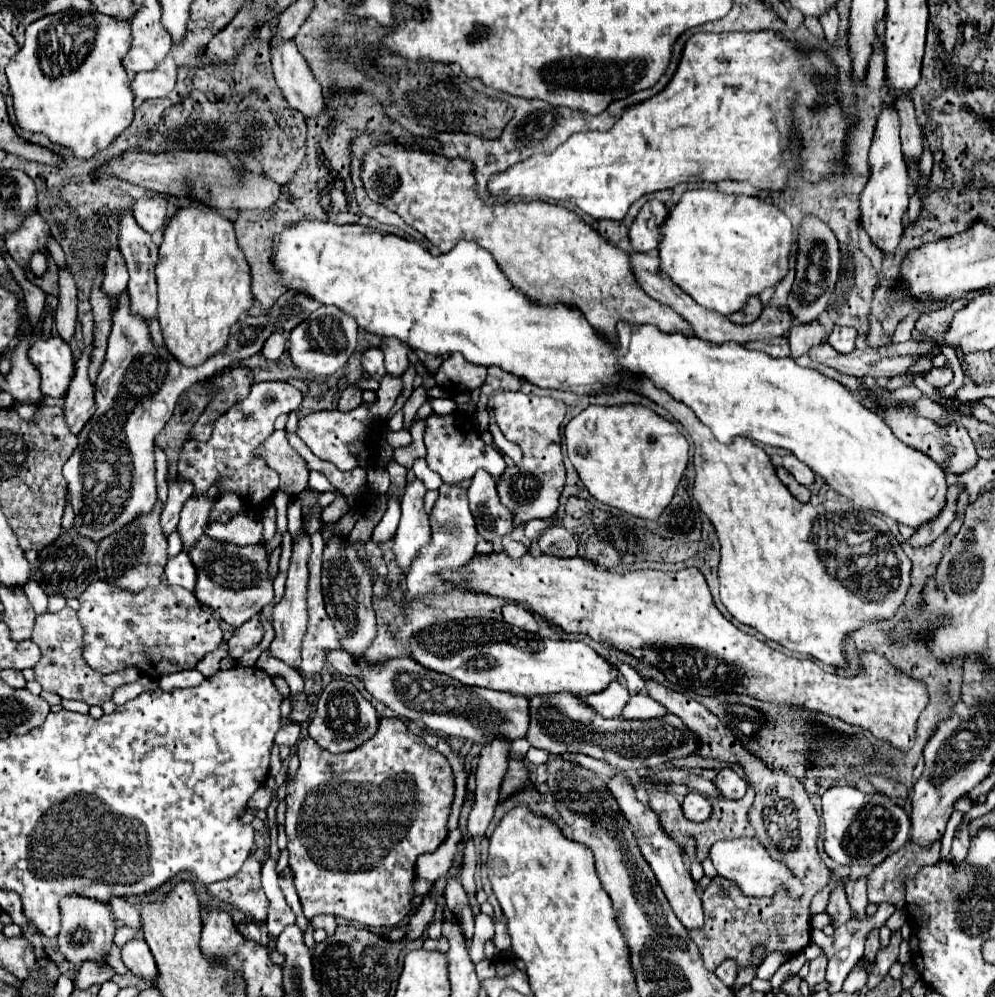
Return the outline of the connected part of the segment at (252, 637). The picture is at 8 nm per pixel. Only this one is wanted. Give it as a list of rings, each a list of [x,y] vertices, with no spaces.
[[[257,615],[251,617],[251,621],[247,621],[247,625],[241,625],[229,639],[229,647],[235,647],[235,645],[241,645],[241,647],[253,647],[261,641],[263,637],[263,627],[259,625],[259,619]]]

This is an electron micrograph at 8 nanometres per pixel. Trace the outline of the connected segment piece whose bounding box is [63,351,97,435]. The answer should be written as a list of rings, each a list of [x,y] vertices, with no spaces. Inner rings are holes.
[[[83,351],[83,355],[75,363],[75,375],[71,379],[69,391],[65,395],[65,417],[73,435],[79,435],[83,425],[95,413],[95,385],[89,379],[89,363],[91,353]]]

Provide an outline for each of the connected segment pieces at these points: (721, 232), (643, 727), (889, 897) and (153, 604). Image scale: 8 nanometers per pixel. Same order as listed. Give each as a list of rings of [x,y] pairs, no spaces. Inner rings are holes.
[[[685,191],[679,203],[659,225],[659,273],[671,277],[695,303],[717,311],[725,317],[739,311],[749,295],[759,295],[765,287],[775,285],[787,275],[787,257],[793,245],[793,227],[783,211],[759,197],[727,195],[717,191]]]
[[[555,693],[551,697],[531,697],[529,713],[531,725],[527,741],[531,743],[531,747],[543,749],[551,755],[585,753],[595,759],[605,759],[609,765],[619,767],[623,771],[639,767],[655,769],[661,763],[667,763],[669,759],[697,753],[699,747],[695,735],[673,713],[665,713],[663,717],[651,721],[623,721],[621,717],[603,719],[599,717],[599,713],[579,703],[577,697],[571,697],[569,693]]]
[[[939,841],[927,849],[907,843],[903,849],[899,849],[899,853],[887,857],[887,861],[877,865],[867,877],[869,903],[891,901],[895,907],[903,907],[907,891],[905,883],[915,877],[925,865],[935,865],[939,861],[939,847]]]
[[[93,581],[79,595],[79,601],[81,609],[77,611],[77,615],[81,625],[85,627],[83,657],[87,665],[91,665],[99,673],[113,673],[125,669],[125,665],[131,665],[137,667],[141,675],[159,679],[167,673],[193,669],[195,663],[209,651],[217,649],[223,639],[223,631],[219,629],[213,613],[209,609],[203,609],[193,593],[187,593],[187,589],[179,589],[175,585],[161,585],[159,589],[145,589],[143,593],[123,593],[121,589],[115,589],[103,581]]]

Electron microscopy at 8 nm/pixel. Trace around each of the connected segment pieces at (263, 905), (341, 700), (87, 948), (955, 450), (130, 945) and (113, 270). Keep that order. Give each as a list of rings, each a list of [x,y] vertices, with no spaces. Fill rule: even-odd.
[[[249,857],[243,863],[239,875],[207,887],[207,895],[229,903],[255,923],[267,921],[269,901],[261,887],[261,863],[255,857]]]
[[[335,677],[321,693],[315,719],[309,723],[309,735],[315,739],[319,747],[329,753],[347,753],[357,749],[365,741],[369,741],[379,729],[379,717],[375,707],[361,695],[355,683],[347,681],[345,677]]]
[[[65,897],[61,905],[61,913],[63,913],[63,925],[57,937],[57,945],[63,957],[75,965],[91,959],[97,959],[97,961],[103,959],[105,951],[109,951],[113,943],[113,933],[115,933],[115,923],[113,923],[109,905],[103,905],[101,901],[91,901],[85,897]]]
[[[907,385],[897,391],[885,391],[881,387],[867,387],[867,389],[875,397],[875,405],[877,405],[875,413],[885,421],[885,425],[889,425],[895,437],[901,439],[905,445],[929,455],[943,469],[945,475],[961,475],[963,471],[971,471],[977,465],[979,455],[975,453],[969,433],[961,425],[941,427],[935,421],[929,421],[923,415],[919,415],[913,403],[921,397],[921,391],[915,385]],[[947,447],[951,447],[951,453],[947,451]]]
[[[131,939],[123,945],[121,949],[121,955],[123,955],[123,963],[127,965],[127,969],[141,977],[141,979],[147,979],[147,981],[157,981],[157,963],[145,943],[145,939]]]
[[[117,247],[109,251],[105,269],[103,269],[103,285],[101,291],[109,297],[111,301],[111,313],[115,313],[117,303],[121,293],[127,289],[127,267],[123,265],[123,257]]]

